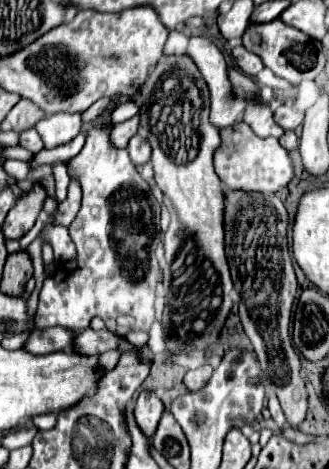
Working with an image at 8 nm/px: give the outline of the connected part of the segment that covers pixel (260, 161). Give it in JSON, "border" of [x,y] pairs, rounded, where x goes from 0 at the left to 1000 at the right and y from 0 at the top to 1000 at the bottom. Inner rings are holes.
{"border":[[[745,239],[733,243],[733,264],[672,277],[678,307],[653,324],[653,367],[666,371],[666,380],[678,380],[678,392],[696,405],[830,414],[891,384],[891,341],[842,294],[787,294],[742,260],[742,243]]]}

